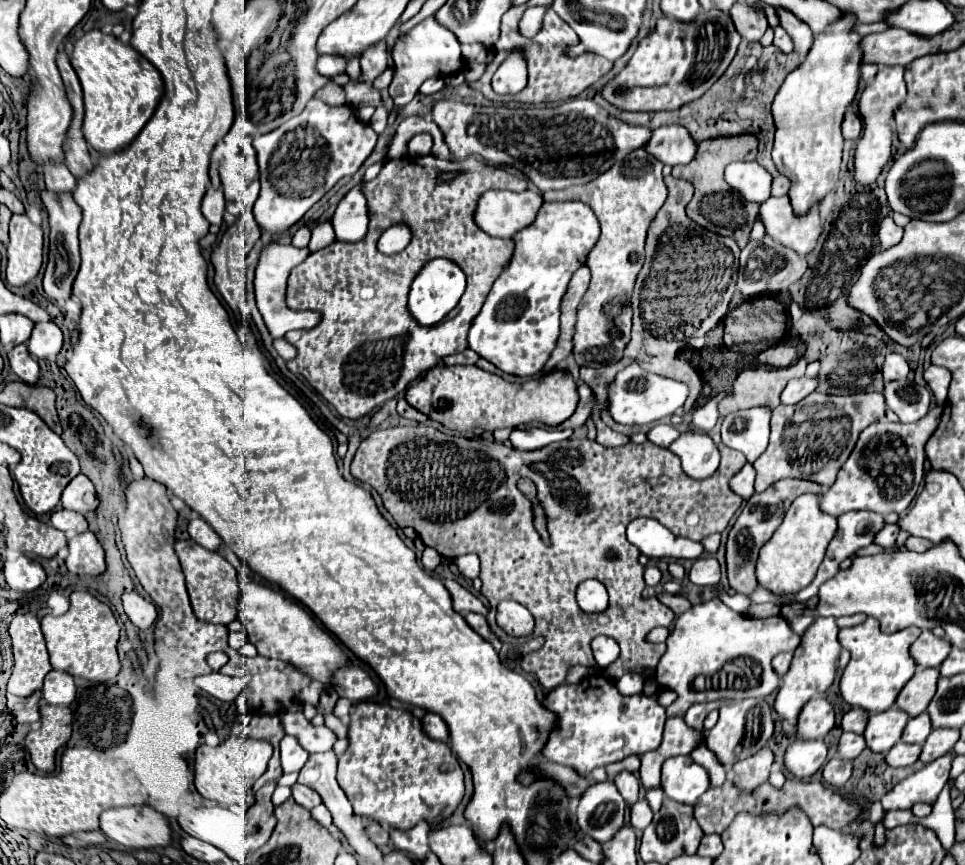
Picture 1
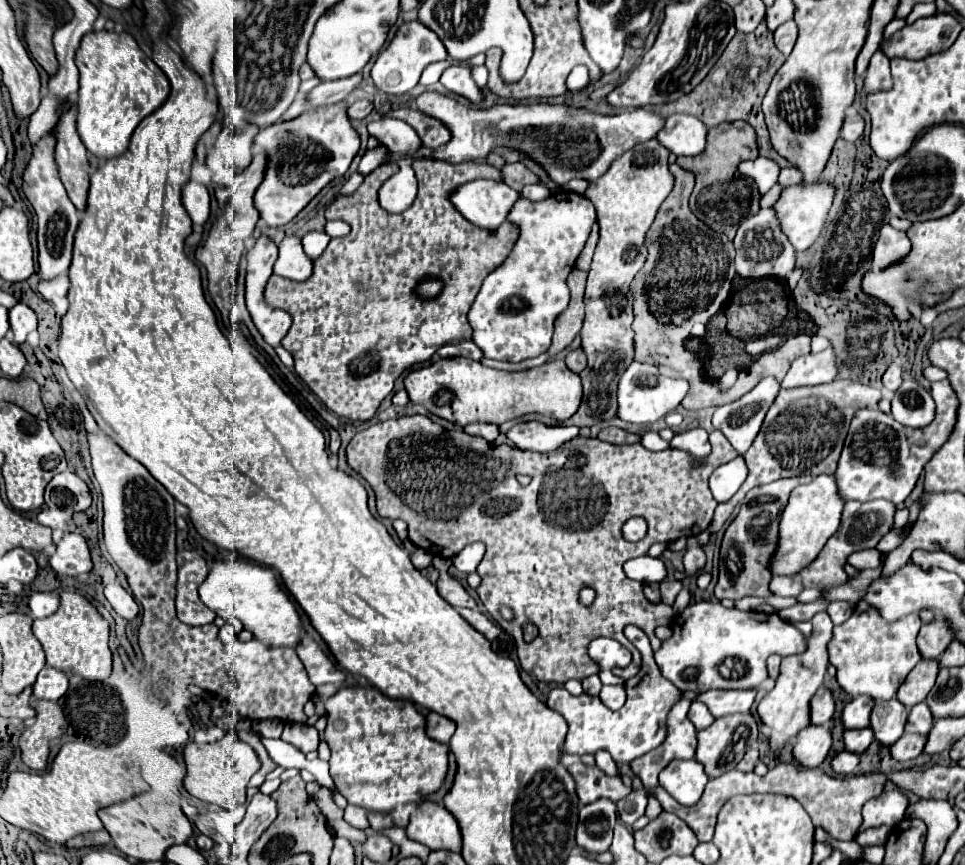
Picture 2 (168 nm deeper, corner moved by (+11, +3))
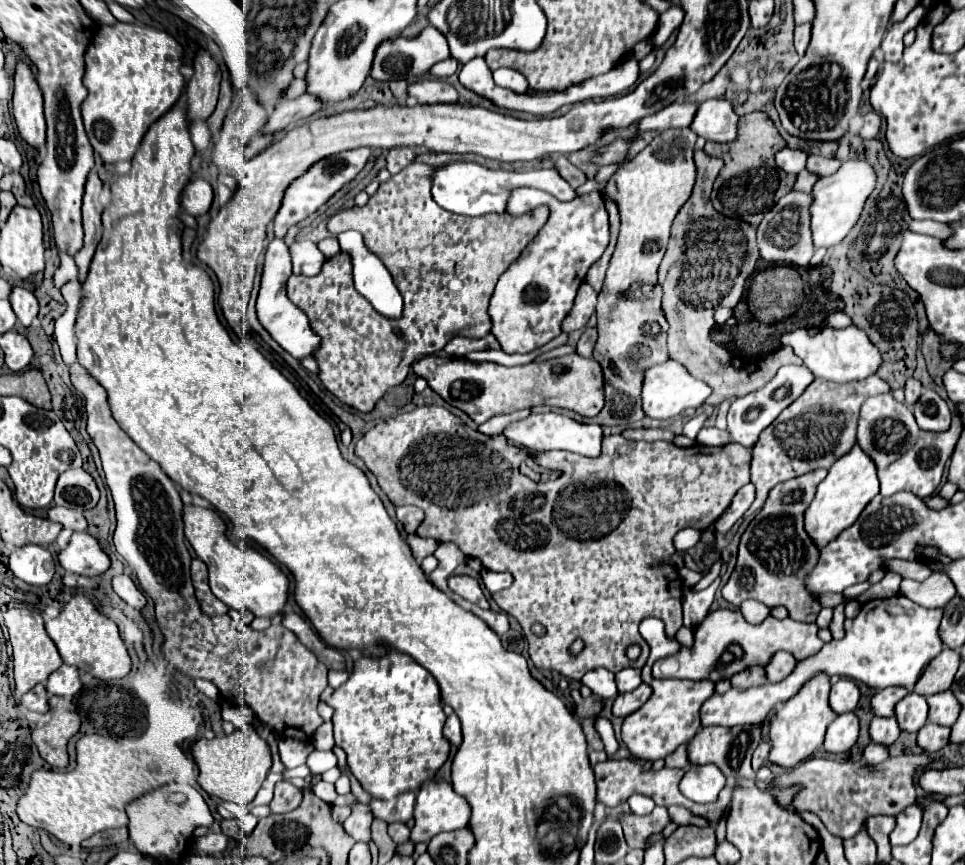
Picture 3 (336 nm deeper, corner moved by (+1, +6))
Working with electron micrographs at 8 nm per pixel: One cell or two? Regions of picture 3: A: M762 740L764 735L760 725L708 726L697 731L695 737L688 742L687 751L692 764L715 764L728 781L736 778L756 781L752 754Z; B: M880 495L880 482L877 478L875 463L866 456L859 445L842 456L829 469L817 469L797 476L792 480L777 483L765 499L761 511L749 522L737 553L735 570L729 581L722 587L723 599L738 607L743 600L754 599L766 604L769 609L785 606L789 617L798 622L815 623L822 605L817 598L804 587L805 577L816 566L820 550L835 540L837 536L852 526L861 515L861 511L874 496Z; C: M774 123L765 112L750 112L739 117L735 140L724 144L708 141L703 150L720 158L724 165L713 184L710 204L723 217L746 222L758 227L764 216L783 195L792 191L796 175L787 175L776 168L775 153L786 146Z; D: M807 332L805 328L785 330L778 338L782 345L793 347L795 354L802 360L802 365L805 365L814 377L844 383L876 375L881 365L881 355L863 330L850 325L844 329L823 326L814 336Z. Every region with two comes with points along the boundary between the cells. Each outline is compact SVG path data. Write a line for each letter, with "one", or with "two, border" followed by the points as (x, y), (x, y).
A: one
B: two, border (828, 469), (816, 486), (814, 495), (803, 513), (804, 531), (819, 551)
C: one
D: one

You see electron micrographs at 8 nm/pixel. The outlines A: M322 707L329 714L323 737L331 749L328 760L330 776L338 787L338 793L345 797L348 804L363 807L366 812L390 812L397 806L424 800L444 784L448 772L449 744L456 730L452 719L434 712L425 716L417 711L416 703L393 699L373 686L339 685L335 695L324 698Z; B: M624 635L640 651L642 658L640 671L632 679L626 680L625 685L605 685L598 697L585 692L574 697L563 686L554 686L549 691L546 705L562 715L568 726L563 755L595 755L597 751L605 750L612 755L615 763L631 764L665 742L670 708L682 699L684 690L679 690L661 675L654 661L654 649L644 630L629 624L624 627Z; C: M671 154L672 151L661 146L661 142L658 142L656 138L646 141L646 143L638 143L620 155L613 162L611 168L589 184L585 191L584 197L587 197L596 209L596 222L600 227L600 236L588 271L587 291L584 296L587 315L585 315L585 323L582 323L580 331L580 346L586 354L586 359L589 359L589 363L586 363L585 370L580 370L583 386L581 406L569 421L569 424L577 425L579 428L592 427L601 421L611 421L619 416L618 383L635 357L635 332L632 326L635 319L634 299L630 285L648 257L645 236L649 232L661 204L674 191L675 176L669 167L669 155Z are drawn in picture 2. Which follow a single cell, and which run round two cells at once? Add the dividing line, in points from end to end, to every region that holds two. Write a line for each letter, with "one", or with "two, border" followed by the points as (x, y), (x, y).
A: two, border (426, 716), (426, 734), (448, 745)
B: two, border (625, 685), (625, 701), (616, 710), (611, 710), (598, 696)
C: one

